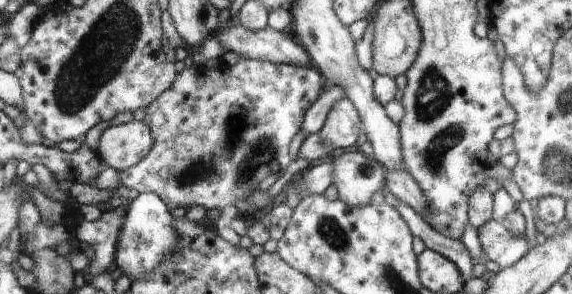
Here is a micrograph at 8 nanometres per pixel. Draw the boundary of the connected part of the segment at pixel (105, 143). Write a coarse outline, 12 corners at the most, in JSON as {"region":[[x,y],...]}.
{"region":[[147,122],[106,128],[96,150],[124,171],[152,146]]}

